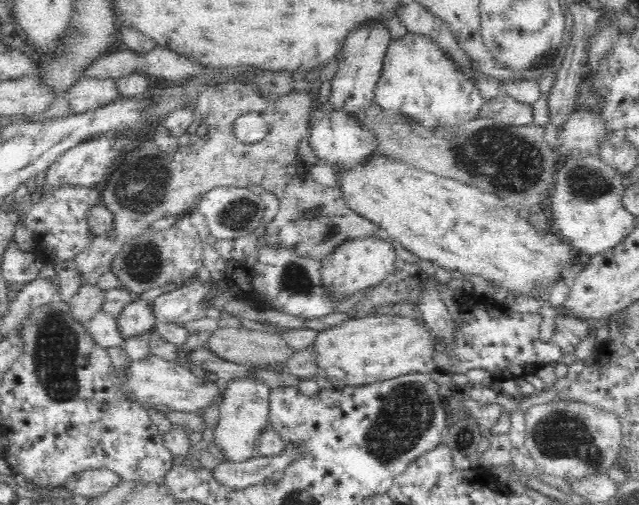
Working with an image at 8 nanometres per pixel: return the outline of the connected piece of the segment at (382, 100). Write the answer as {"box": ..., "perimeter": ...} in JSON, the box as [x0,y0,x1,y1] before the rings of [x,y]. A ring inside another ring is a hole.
{"box":[374,34,487,128],"perimeter":[[[411,34],[391,39],[374,102],[382,110],[398,111],[425,128],[451,128],[478,118],[487,100],[479,87],[456,69],[456,64],[428,36]]]}

